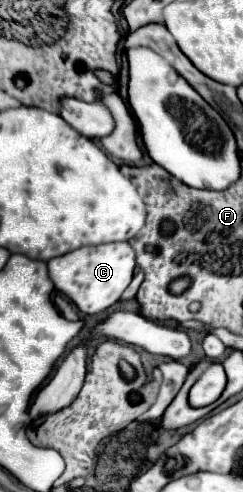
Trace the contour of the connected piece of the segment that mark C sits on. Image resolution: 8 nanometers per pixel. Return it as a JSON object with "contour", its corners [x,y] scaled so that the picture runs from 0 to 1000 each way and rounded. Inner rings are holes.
{"contour":[[[527,492],[321,504],[321,512],[280,512],[272,520],[239,520],[198,533],[206,565],[230,589],[247,589],[346,638],[412,638],[461,618],[477,618],[502,593],[543,573],[551,541],[560,541],[560,520],[551,504]]]}

